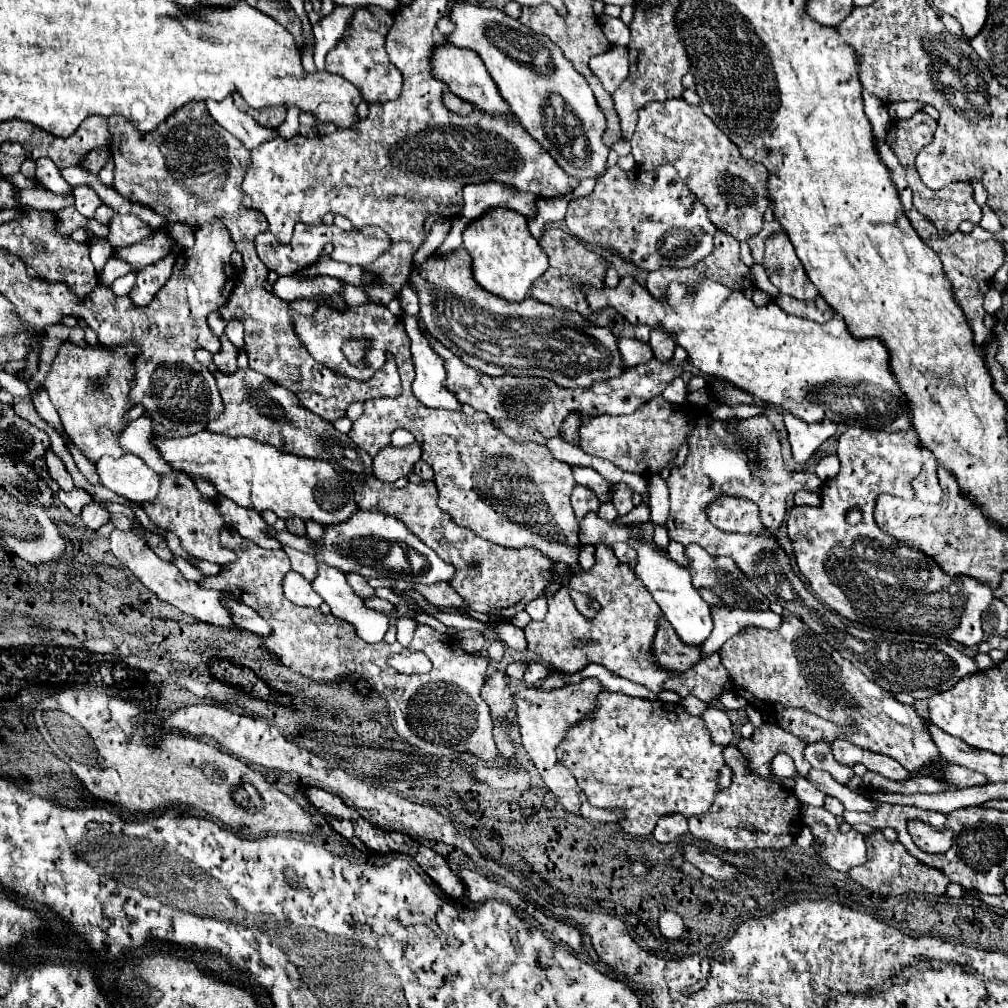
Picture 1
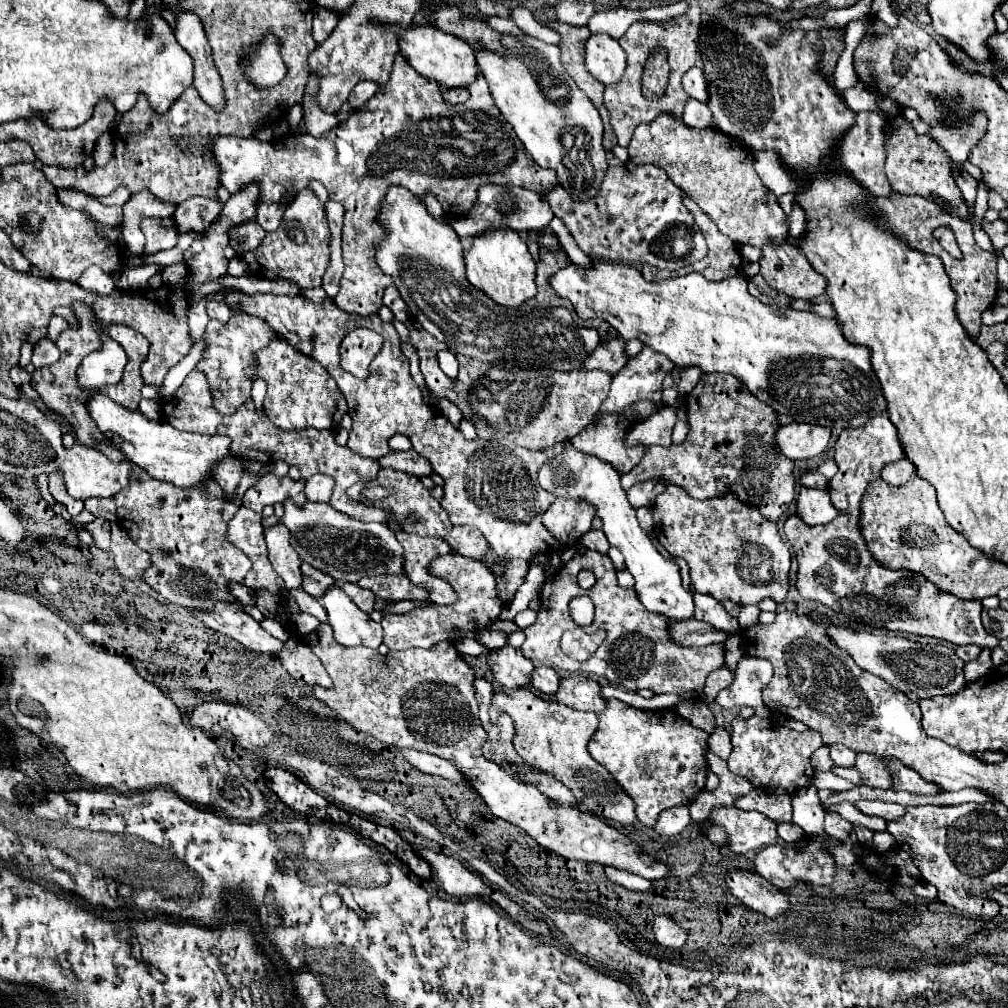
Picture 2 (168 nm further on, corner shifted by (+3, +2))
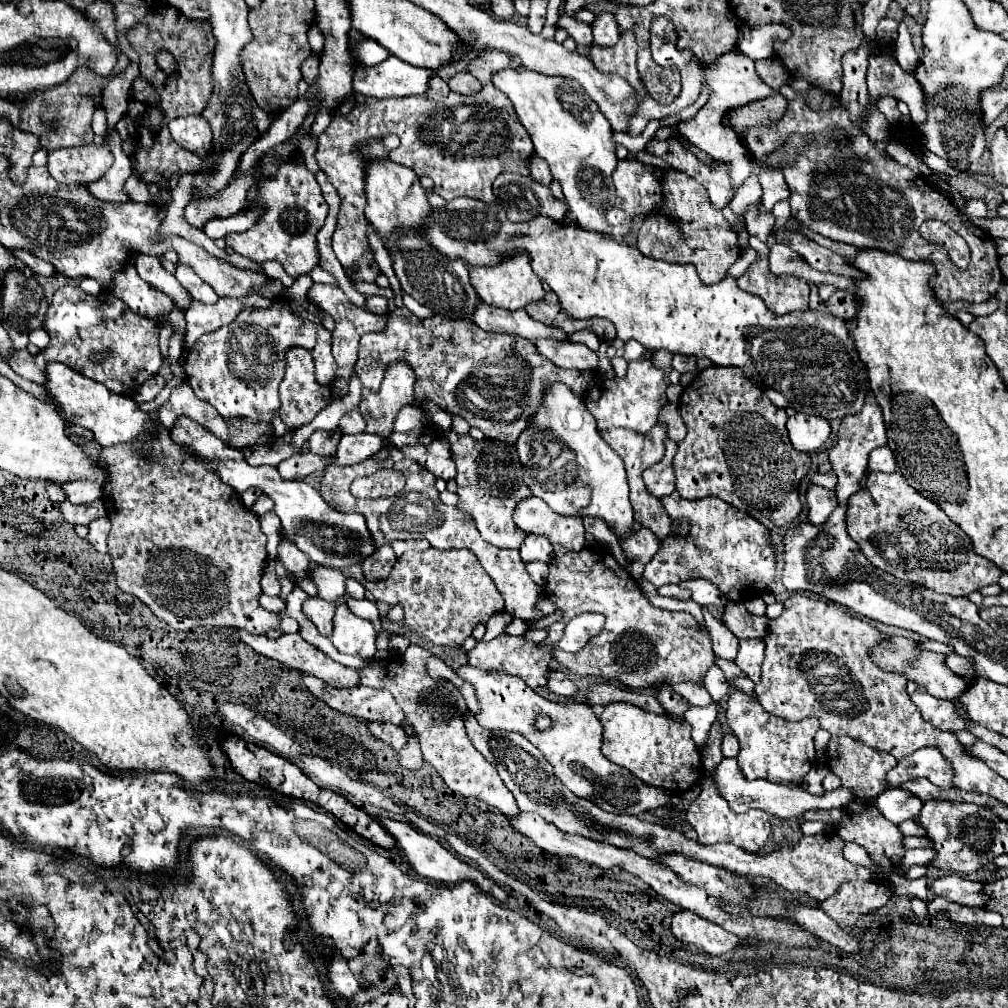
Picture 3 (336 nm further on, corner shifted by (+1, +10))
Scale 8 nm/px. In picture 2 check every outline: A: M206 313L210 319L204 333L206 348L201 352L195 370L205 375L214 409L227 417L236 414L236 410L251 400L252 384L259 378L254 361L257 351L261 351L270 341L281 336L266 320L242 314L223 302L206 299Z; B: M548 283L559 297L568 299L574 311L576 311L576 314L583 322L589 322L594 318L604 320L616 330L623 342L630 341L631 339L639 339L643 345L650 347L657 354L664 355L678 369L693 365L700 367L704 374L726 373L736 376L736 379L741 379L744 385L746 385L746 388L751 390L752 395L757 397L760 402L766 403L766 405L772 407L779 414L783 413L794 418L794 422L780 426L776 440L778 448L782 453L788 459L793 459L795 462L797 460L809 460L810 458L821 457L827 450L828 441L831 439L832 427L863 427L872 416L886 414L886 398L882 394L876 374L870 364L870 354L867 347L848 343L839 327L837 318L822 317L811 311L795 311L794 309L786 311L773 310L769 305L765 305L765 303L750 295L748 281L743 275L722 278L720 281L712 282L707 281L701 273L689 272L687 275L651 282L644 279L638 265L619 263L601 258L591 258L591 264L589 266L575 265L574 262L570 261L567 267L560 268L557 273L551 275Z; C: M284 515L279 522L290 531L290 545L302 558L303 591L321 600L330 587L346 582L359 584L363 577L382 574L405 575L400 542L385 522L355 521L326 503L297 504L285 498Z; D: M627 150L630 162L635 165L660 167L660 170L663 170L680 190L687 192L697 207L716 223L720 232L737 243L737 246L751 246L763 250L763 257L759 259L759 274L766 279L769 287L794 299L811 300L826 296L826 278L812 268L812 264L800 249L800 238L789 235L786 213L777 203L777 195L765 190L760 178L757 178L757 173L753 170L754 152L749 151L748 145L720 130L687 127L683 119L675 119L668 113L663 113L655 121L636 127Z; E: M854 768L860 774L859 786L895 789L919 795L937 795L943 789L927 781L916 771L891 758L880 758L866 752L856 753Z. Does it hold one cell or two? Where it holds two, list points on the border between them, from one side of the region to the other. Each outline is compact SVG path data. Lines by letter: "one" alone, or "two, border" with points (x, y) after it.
A: two, border (233, 310), (230, 313), (229, 319), (225, 322), (219, 322), (214, 319), (210, 320)
B: two, border (794, 421), (822, 424), (830, 428)
C: two, border (302, 562), (307, 562), (315, 568), (330, 574), (340, 584)
D: two, border (763, 249), (767, 245), (793, 245), (799, 249)
E: two, border (885, 758), (884, 760), (889, 768), (892, 780), (892, 787)

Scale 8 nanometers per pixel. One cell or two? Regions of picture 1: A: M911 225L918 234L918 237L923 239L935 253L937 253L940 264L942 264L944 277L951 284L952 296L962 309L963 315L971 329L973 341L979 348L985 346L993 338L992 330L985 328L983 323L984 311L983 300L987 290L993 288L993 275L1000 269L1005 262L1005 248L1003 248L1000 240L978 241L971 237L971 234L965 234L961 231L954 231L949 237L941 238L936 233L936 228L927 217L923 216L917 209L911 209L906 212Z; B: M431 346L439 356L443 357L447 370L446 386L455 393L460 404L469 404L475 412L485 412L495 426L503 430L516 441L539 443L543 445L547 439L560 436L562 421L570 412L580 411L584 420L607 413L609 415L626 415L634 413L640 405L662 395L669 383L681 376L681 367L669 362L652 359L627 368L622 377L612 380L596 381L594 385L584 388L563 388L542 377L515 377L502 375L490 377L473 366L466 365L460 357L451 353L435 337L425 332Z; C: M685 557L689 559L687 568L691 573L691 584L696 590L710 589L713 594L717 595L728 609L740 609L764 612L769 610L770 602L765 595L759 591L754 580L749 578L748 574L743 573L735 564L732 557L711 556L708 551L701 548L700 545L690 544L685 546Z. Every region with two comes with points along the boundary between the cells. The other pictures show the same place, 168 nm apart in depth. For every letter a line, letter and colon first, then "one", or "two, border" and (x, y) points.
A: one
B: one
C: one

